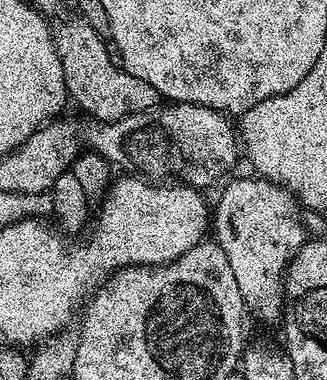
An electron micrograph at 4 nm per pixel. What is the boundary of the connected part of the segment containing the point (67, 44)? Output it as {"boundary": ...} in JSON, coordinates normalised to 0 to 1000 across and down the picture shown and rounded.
{"boundary":[[[223,45],[183,61],[177,79],[171,68],[162,82],[165,124],[196,189],[211,266],[229,268],[257,297],[303,311],[294,316],[312,326],[379,318],[407,300],[468,292],[486,276],[480,268],[489,268],[477,232],[440,211],[416,211],[416,200],[373,182],[358,161],[336,163],[339,134],[315,100],[248,45]]]}

